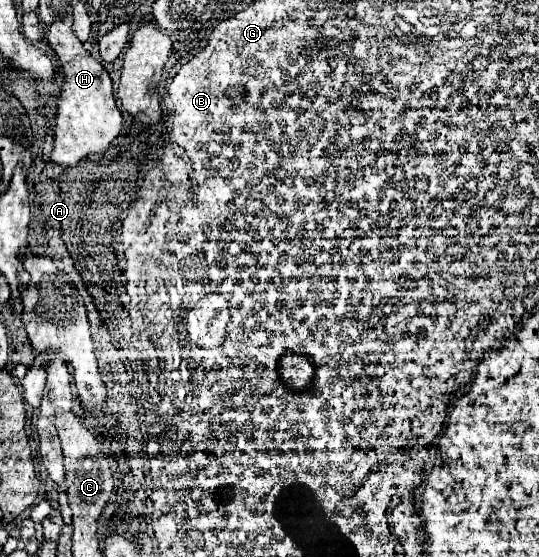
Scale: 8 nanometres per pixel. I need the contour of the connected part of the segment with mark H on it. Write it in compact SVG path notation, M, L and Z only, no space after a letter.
M72 17L54 21L48 27L48 45L54 49L60 69L64 73L64 85L58 97L58 113L54 125L54 149L52 161L64 167L76 165L90 153L104 151L122 129L122 113L116 107L112 95L112 81L106 69L82 47L80 39L72 33Z

